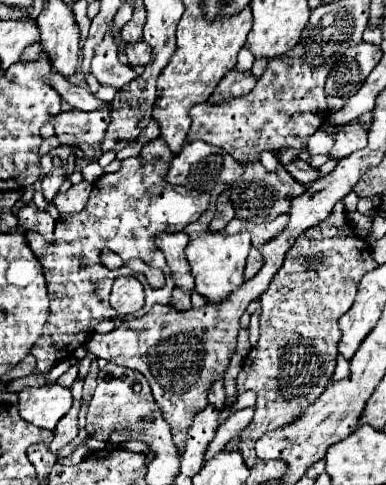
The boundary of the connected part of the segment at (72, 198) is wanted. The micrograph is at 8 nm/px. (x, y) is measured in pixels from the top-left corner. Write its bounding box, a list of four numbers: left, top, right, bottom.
[53,181,91,213]

